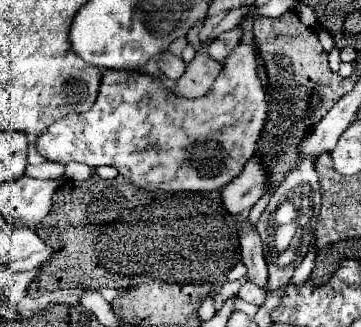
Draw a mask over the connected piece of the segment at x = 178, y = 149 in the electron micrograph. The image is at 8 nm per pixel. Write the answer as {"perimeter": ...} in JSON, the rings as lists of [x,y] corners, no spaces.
{"perimeter":[[[238,42],[236,48],[228,54],[226,62],[224,62],[224,68],[222,72],[218,74],[218,78],[214,80],[212,88],[208,90],[206,96],[198,98],[198,100],[182,100],[182,98],[176,98],[170,90],[166,90],[160,82],[160,78],[154,78],[150,74],[144,74],[144,72],[136,72],[136,70],[104,70],[102,74],[102,80],[100,80],[100,92],[98,92],[98,98],[94,102],[94,106],[88,110],[88,112],[82,112],[82,114],[68,114],[64,116],[62,120],[54,122],[40,138],[38,138],[38,154],[46,156],[48,160],[58,160],[58,162],[82,162],[82,164],[88,164],[88,166],[114,166],[120,176],[124,176],[126,180],[130,180],[136,188],[142,188],[142,190],[162,190],[162,192],[212,192],[212,190],[218,190],[222,186],[226,186],[230,180],[234,180],[244,164],[252,158],[254,150],[256,150],[256,142],[260,138],[260,132],[262,132],[262,126],[266,122],[266,94],[264,94],[264,86],[262,86],[262,80],[258,76],[258,62],[256,62],[256,52],[254,52],[254,46],[248,46],[248,44],[242,44]]]}

